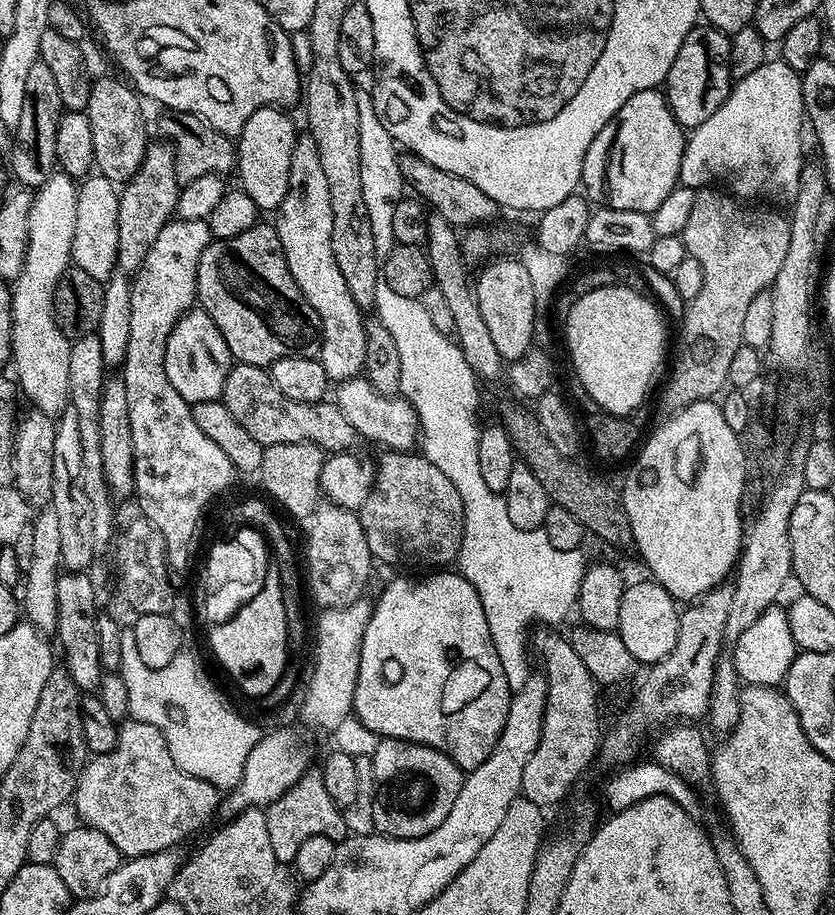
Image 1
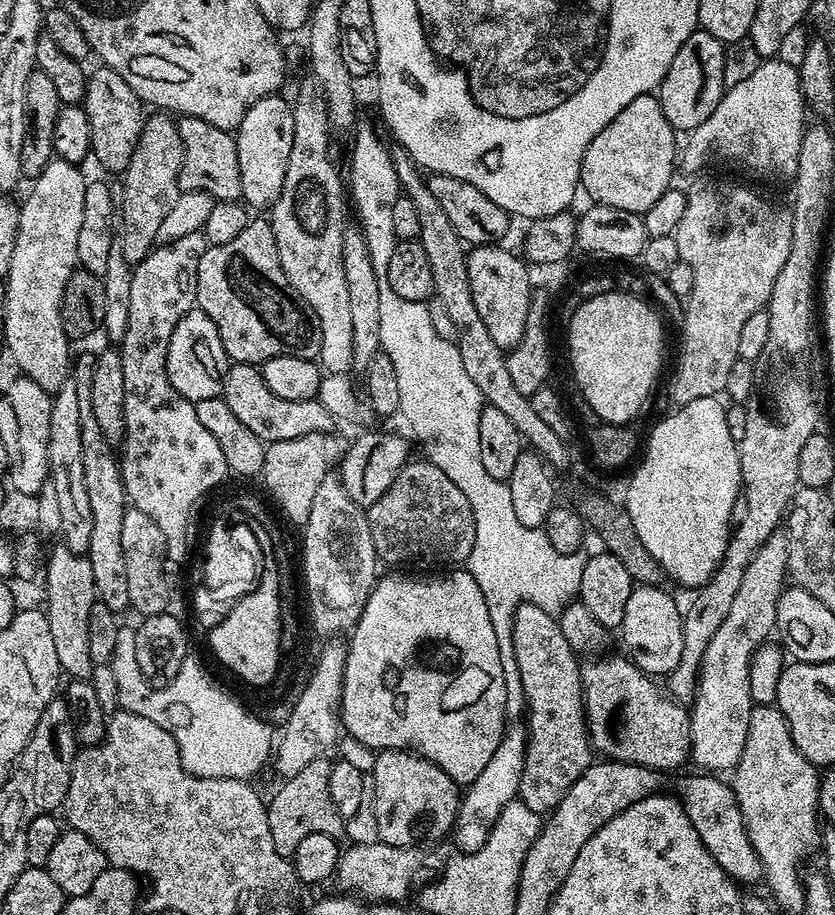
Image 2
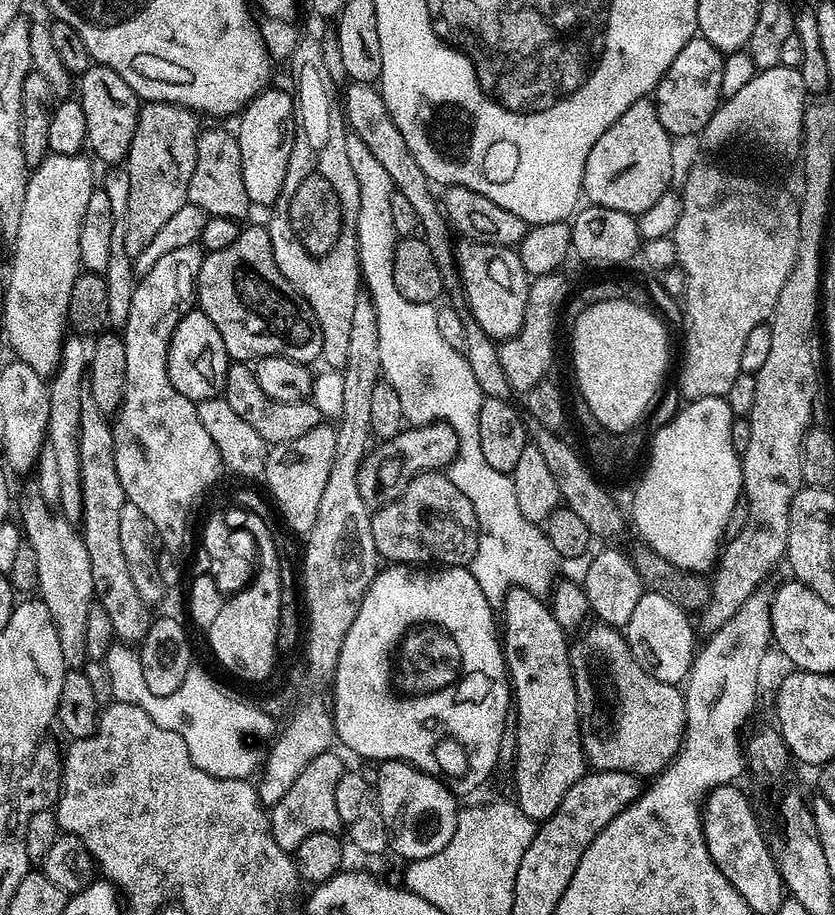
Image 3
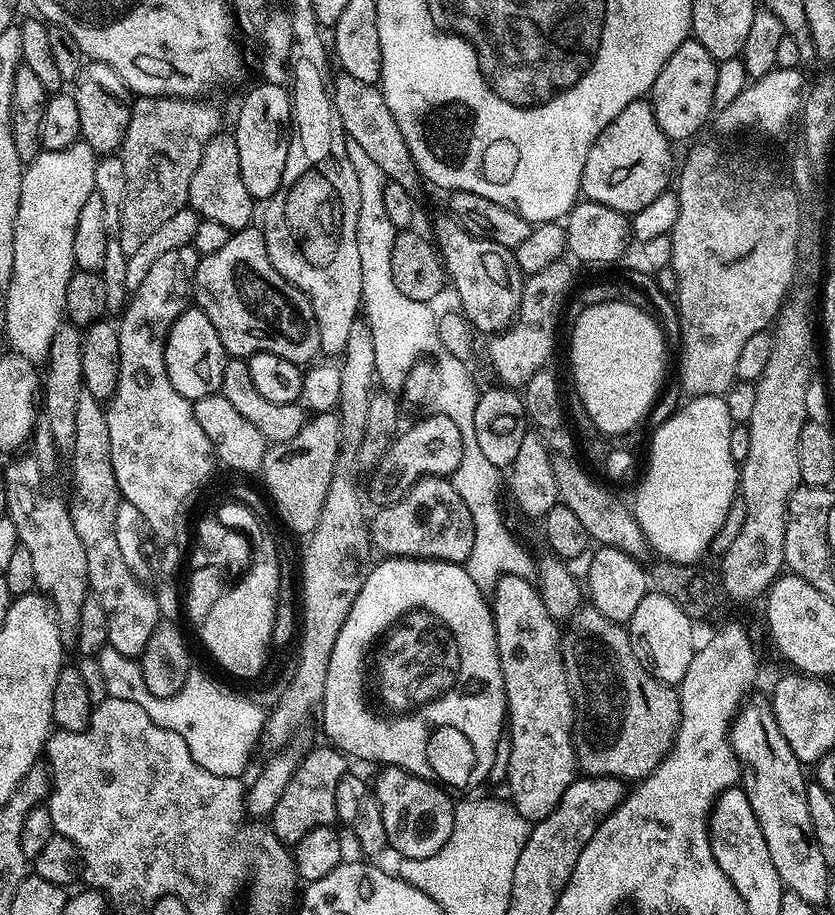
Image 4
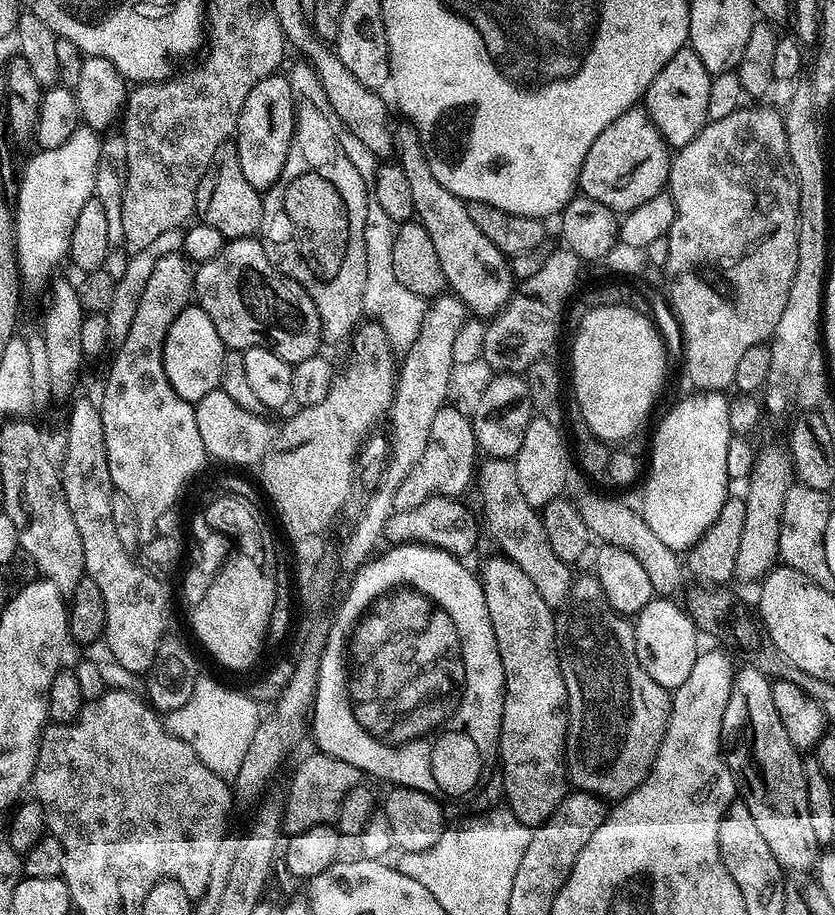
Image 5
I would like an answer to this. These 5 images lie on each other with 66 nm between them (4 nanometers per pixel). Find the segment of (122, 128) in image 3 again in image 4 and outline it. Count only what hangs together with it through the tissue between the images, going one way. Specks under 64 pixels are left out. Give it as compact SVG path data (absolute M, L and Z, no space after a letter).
M88 62L80 69L71 89L74 102L78 102L80 140L97 154L115 153L123 142L132 113L131 103L127 99L124 101L124 95L129 95L129 92L126 82L122 82L122 78L110 66Z

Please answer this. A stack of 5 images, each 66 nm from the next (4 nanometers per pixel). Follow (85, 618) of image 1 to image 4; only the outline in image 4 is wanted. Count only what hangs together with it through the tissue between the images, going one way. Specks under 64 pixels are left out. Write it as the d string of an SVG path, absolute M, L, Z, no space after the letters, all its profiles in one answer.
M27 454L27 456L20 456L17 460L10 461L4 468L4 480L2 480L2 486L6 490L6 515L14 522L14 526L18 526L20 546L30 550L34 560L35 587L51 600L52 607L56 609L56 619L60 621L63 635L72 638L76 635L78 614L82 614L82 602L90 594L86 574L86 550L82 550L82 541L78 538L78 533L74 531L74 522L70 522L65 497L63 495L55 496L44 485L44 481L46 481L46 475L34 455Z

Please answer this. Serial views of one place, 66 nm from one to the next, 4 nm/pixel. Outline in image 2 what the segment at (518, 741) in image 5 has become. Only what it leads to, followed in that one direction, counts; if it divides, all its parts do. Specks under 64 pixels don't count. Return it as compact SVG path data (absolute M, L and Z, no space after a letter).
M519 604L519 606L516 607L512 637L514 638L514 659L518 661L518 674L522 678L526 717L528 716L528 720L526 719L528 745L526 746L526 758L524 759L522 774L520 775L520 790L518 798L522 802L526 802L526 806L530 806L530 810L534 810L541 814L548 814L551 813L552 809L558 806L558 802L562 802L562 798L566 798L570 786L574 786L574 782L578 782L578 778L594 760L594 749L588 739L588 724L584 720L584 691L582 690L582 682L580 681L581 661L578 659L577 653L572 651L570 642L566 642L566 634L562 634L559 619L557 619L553 613L542 610L533 604Z

